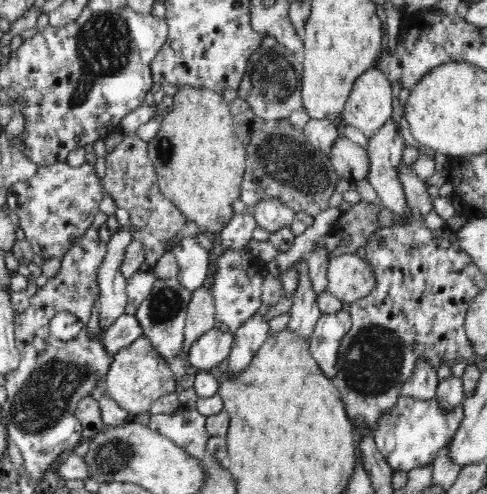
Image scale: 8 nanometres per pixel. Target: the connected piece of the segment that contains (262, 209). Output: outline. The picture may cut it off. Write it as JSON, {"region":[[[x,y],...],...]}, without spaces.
{"region":[[[262,198],[252,209],[257,226],[270,233],[282,226],[291,226],[296,212],[279,198]]]}

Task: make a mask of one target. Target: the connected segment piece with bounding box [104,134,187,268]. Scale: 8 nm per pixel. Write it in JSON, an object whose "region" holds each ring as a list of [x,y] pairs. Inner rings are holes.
{"region":[[[125,134],[122,142],[105,156],[105,166],[105,192],[112,196],[118,209],[129,212],[132,238],[141,242],[145,252],[144,262],[152,268],[167,252],[168,242],[186,224],[186,217],[179,207],[162,194],[153,162],[148,155],[148,144],[137,134]]]}

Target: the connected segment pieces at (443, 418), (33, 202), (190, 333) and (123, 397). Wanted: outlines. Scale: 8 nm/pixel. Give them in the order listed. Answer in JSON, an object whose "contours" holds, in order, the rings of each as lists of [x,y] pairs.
{"contours":[[[[401,395],[396,406],[379,419],[373,431],[373,437],[378,450],[384,455],[392,470],[408,472],[416,466],[432,462],[436,458],[436,453],[452,442],[462,417],[461,404],[452,412],[445,414],[441,406],[437,404],[437,399],[416,401]]],[[[57,162],[41,166],[28,180],[12,184],[6,200],[17,214],[25,238],[34,246],[33,253],[48,260],[63,257],[70,250],[74,238],[86,233],[94,222],[102,198],[102,182],[92,164],[82,163],[73,167],[67,162]]],[[[202,286],[191,294],[184,328],[184,348],[187,354],[189,346],[208,329],[215,328],[216,307],[212,289]]],[[[140,336],[130,346],[114,354],[106,376],[106,395],[116,401],[132,417],[150,410],[155,400],[164,395],[175,394],[176,381],[167,359],[153,346],[146,336]]]]}

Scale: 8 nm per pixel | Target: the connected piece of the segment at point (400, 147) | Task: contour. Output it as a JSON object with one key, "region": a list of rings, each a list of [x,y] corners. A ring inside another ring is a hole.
{"region":[[[390,117],[372,136],[372,139],[368,139],[368,146],[365,150],[368,152],[368,159],[370,159],[370,172],[368,172],[368,182],[372,185],[372,188],[377,192],[382,200],[382,205],[388,207],[391,211],[394,211],[396,215],[405,215],[404,211],[411,212],[411,207],[407,203],[402,183],[397,177],[397,166],[402,163],[403,151],[406,147],[403,135],[400,129],[398,129],[398,122],[394,118]]]}

